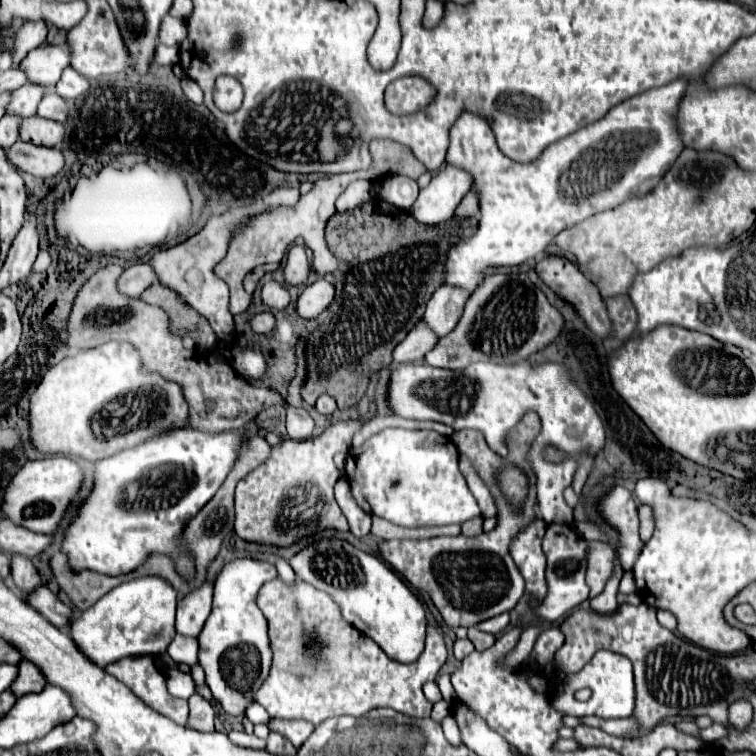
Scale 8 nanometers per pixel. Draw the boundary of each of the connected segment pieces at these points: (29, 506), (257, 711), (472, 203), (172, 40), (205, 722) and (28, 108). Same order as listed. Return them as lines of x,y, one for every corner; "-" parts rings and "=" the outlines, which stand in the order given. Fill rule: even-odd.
52,455
52,457
28,461
10,481
4,495
2,511
20,527
26,527
34,533
52,535
56,533
64,515
68,513
68,507
72,507
76,495
80,493
82,481
84,481
84,473
80,465
64,455
=
252,703
248,709
246,709
246,717
256,725
256,723
268,723
270,721
270,715
266,713
266,709
258,703
=
468,191
466,195
464,195
464,199
462,199
462,203
458,205
458,209
456,209
456,215
460,217
474,217
474,215
478,215
478,193
476,191
=
166,15
160,27
160,43
164,45
180,45
186,39
186,21
=
194,693
190,699
190,719
188,719
188,727
196,729
196,731
214,731
214,719
216,719
216,709
212,707
212,703
208,703
204,697
200,697
198,693
=
26,83
24,87
14,91
12,101
8,105
8,113
16,113
20,117
36,115
36,107
38,107
40,99
46,95
46,91
48,91
48,87

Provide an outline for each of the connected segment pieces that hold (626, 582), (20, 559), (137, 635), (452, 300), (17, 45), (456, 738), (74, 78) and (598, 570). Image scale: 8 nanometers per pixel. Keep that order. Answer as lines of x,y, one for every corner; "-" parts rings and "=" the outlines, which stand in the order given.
625,571
619,584
618,592
630,594
637,591
635,579
631,571
=
12,555
12,579
22,593
28,593
40,585
40,575
36,567
24,555
=
146,575
120,583
72,623
70,637
100,667
128,655
160,655
176,635
176,589
162,577
=
442,285
438,287
438,291
434,291
430,301
426,303
424,323
436,333
438,339
448,335
456,327
468,297
470,295
466,291
448,285
=
24,21
24,25
14,35
14,47
12,47
12,61
14,67
36,47
40,47
46,41
46,23
44,21
=
450,715
442,721
442,727
444,727
444,735
446,735
446,739
450,739
450,743
454,743
454,745
462,743
460,741
460,733
458,733
458,725
=
68,67
62,73
60,81
56,83
56,93
62,99
78,99
78,97
86,95
88,87
90,87
90,81
84,79
84,77
78,77
78,73
72,67
=
588,543
588,585
590,599
604,591
606,579
612,575
614,551
606,543

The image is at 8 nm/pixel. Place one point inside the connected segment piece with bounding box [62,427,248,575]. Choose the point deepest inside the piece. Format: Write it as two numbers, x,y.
143,497

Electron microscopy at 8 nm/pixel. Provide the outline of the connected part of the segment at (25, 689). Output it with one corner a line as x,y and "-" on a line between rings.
22,661
18,665
18,677
10,689
14,691
14,695
22,697
26,693
40,693
44,689
44,685
46,685
46,677
38,669
38,665
34,665
30,661

